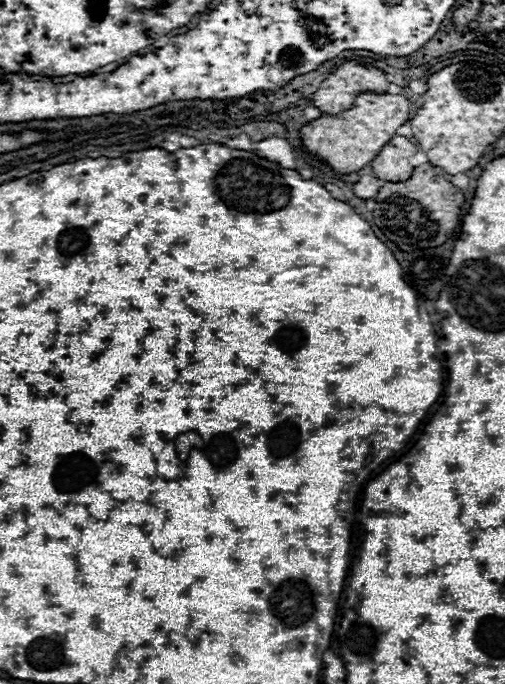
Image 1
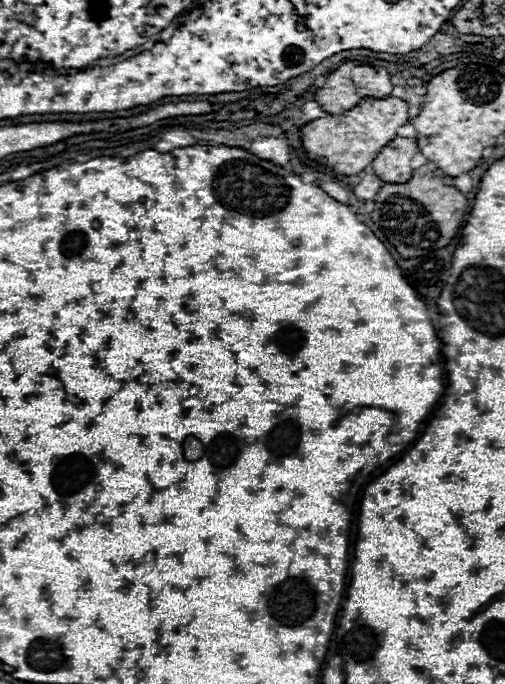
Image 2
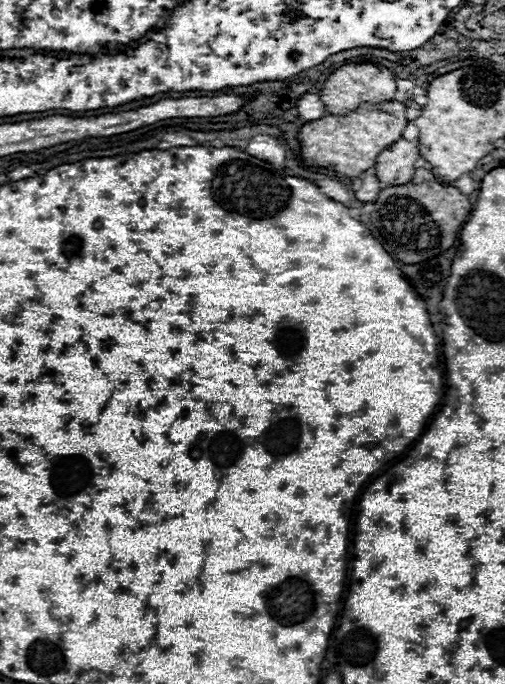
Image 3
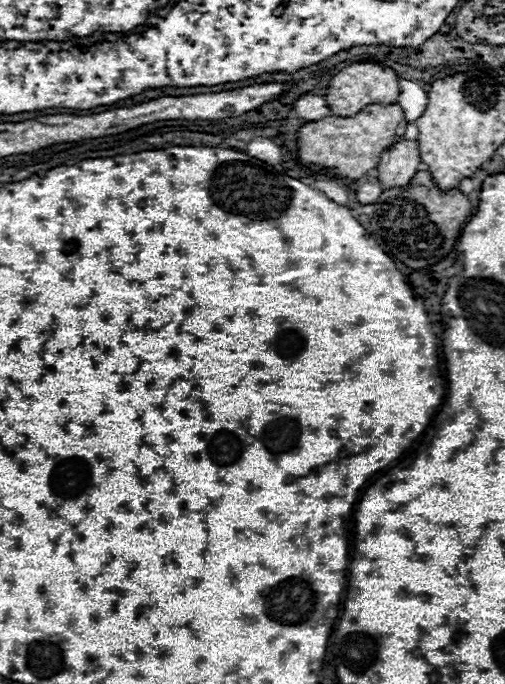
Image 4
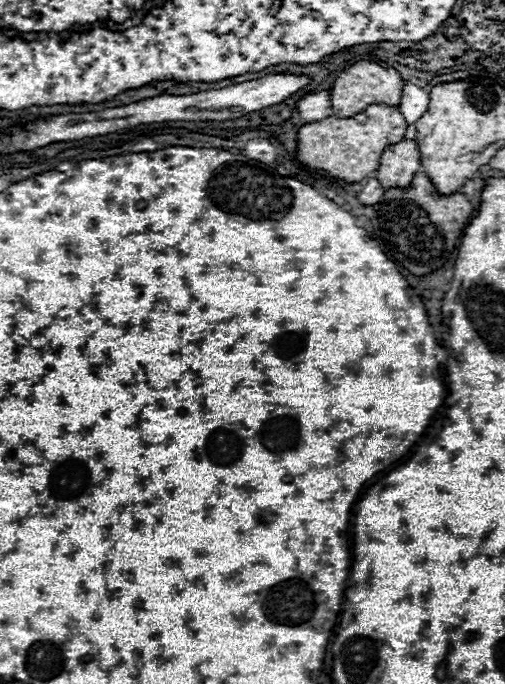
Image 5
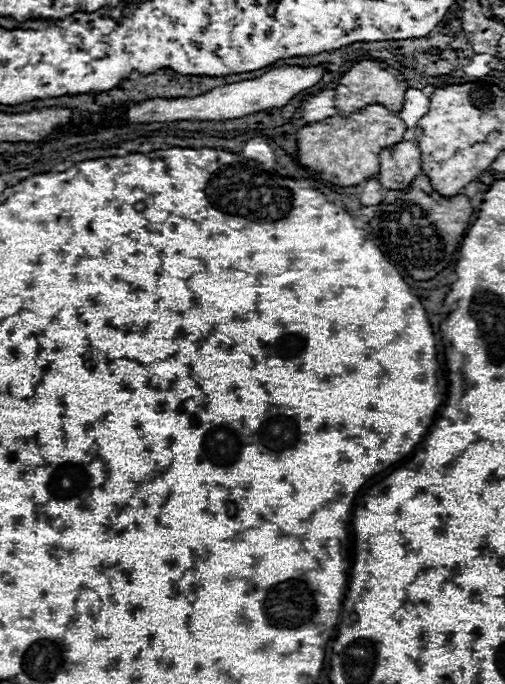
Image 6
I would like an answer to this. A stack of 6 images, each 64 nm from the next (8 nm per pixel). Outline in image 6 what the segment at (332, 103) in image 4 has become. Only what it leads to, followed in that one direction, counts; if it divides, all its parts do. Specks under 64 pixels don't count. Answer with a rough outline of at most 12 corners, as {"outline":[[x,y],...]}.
{"outline":[[380,62],[352,66],[334,106],[350,116],[368,104],[400,112],[404,76]]}

